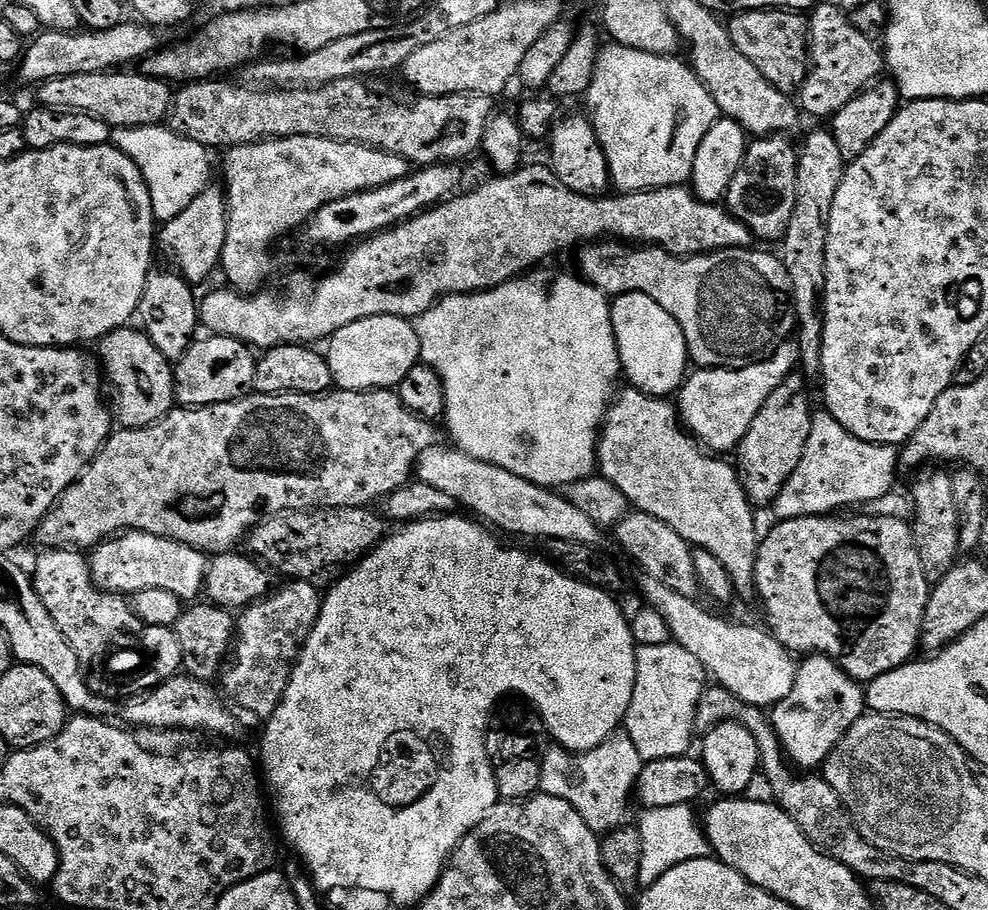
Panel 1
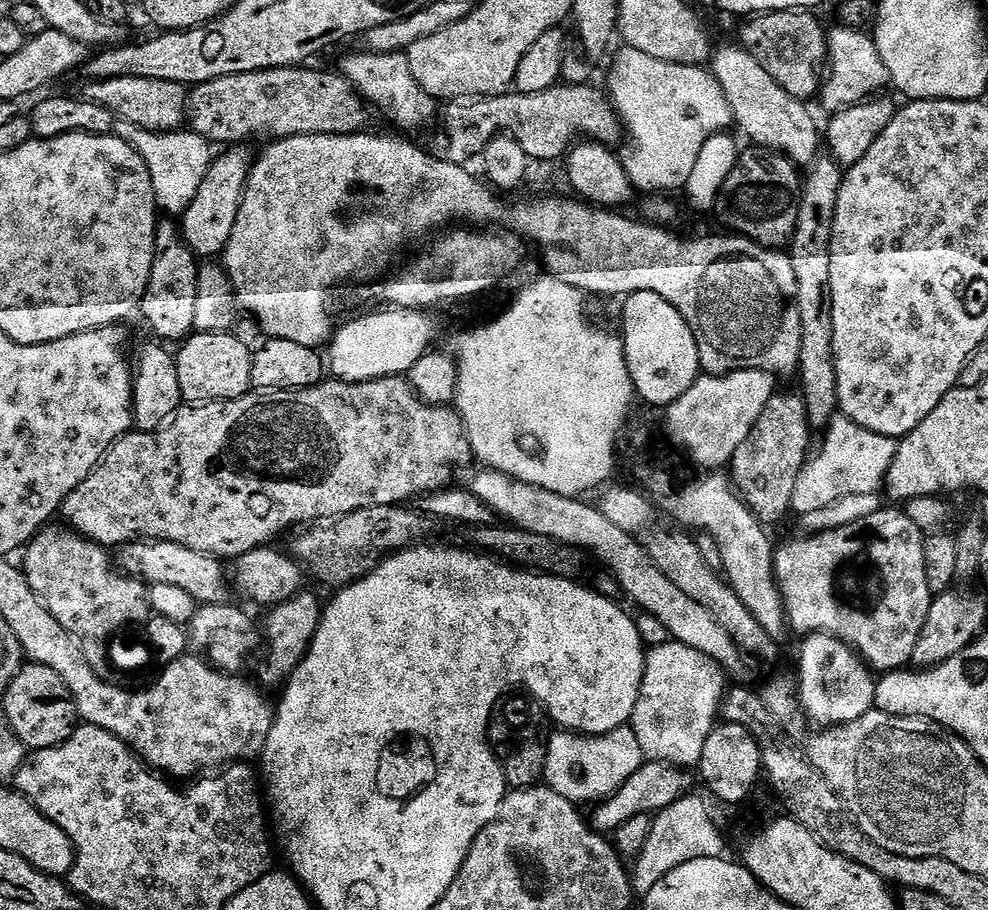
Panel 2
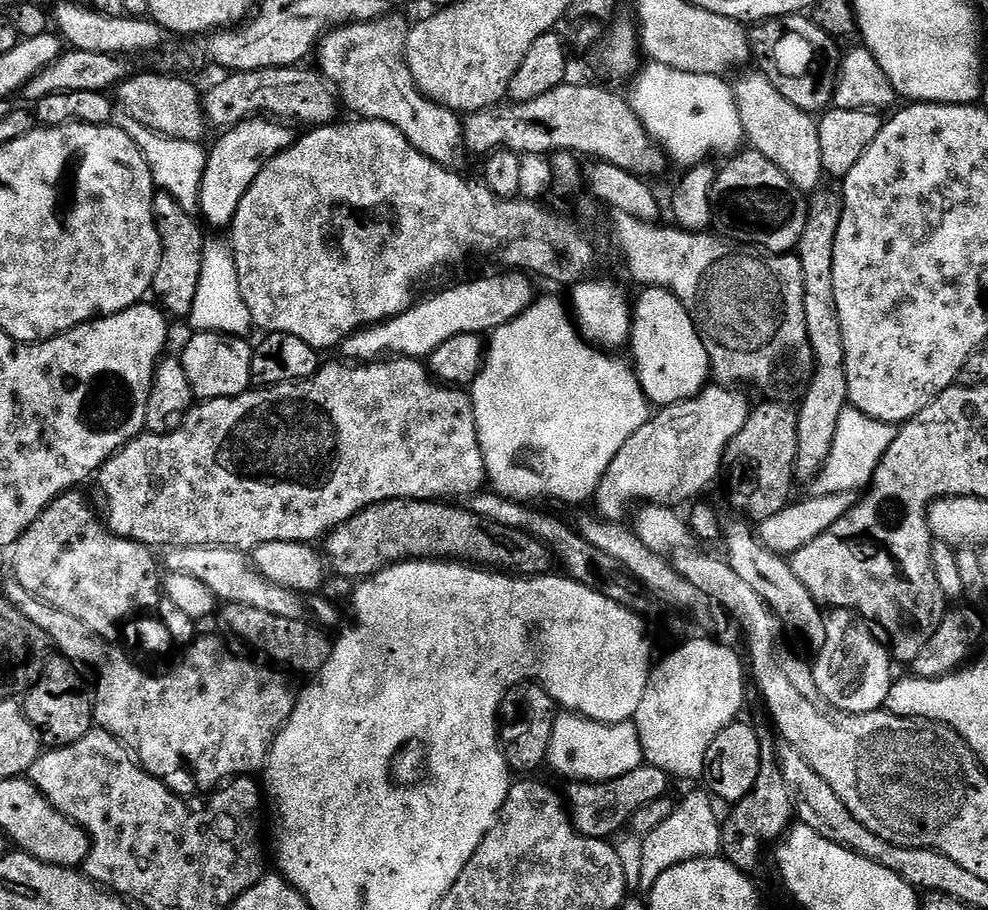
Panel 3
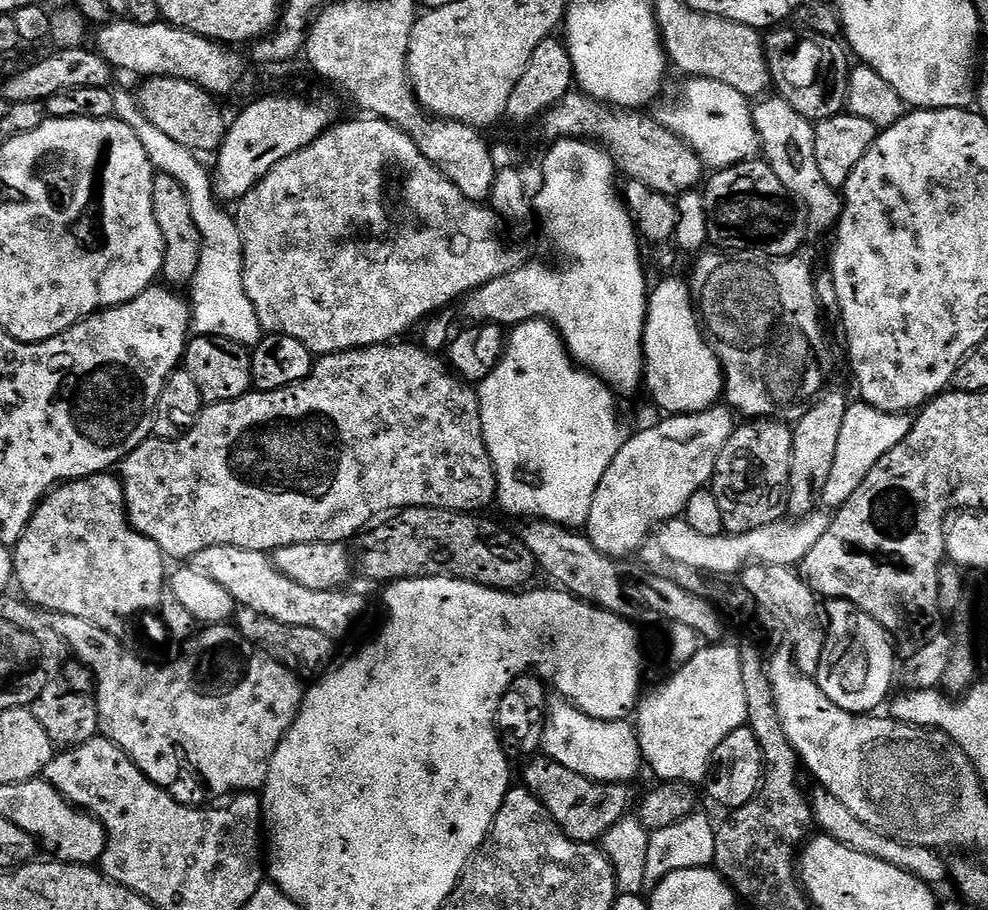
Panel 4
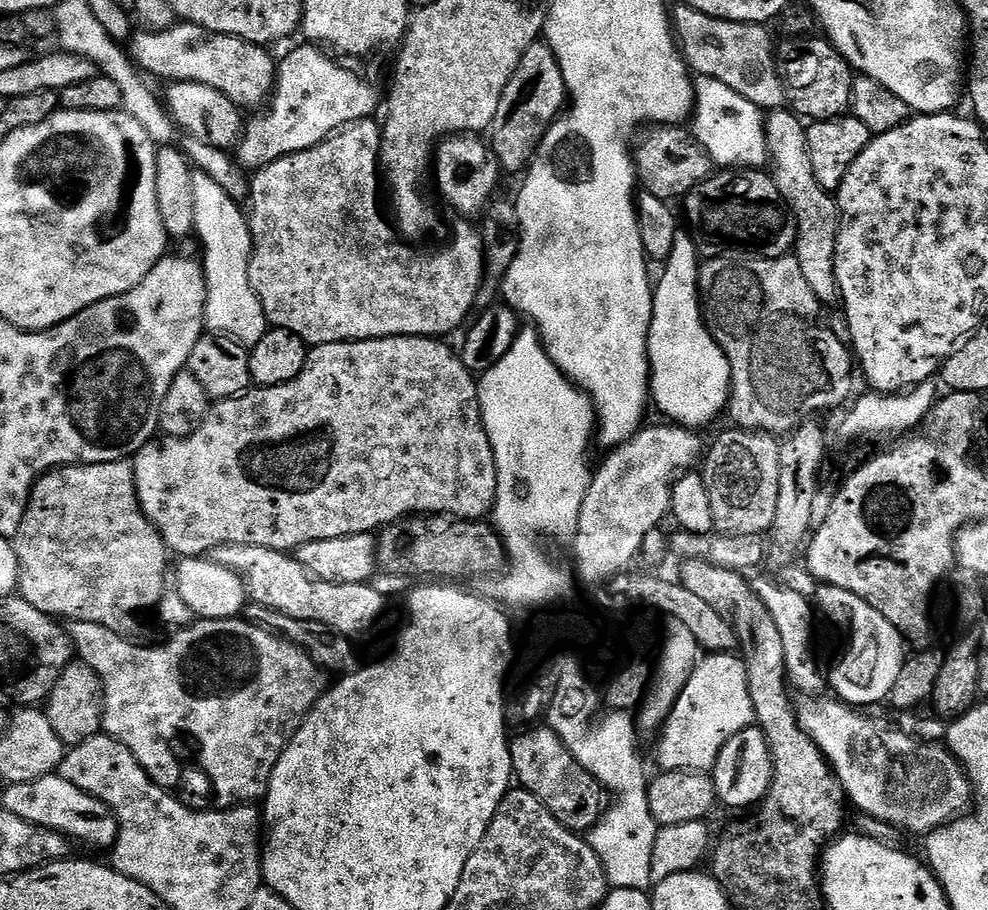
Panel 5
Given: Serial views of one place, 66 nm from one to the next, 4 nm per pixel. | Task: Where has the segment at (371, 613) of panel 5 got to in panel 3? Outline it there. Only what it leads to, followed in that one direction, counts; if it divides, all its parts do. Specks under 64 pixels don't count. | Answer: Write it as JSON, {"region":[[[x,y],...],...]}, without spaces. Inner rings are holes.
{"region":[[[186,546],[185,548],[173,548],[167,553],[168,556],[162,560],[163,567],[168,572],[174,574],[190,574],[190,578],[198,578],[198,582],[202,582],[208,589],[216,595],[217,601],[224,604],[241,604],[247,608],[254,610],[266,610],[266,614],[274,614],[278,618],[290,618],[291,620],[304,620],[307,612],[313,616],[311,619],[317,625],[328,626],[324,624],[336,624],[340,620],[340,612],[328,600],[323,600],[323,595],[316,594],[311,597],[312,600],[307,604],[305,597],[294,590],[286,590],[279,588],[276,584],[271,584],[265,580],[259,572],[252,566],[252,561],[245,553],[234,550],[233,548],[219,548],[218,546]]]}

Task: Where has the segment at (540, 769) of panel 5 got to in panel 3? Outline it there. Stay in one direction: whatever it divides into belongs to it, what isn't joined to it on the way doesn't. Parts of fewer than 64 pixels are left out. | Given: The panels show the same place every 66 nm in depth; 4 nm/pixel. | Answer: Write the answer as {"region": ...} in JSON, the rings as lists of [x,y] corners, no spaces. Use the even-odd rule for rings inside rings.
{"region":[[[641,766],[616,780],[602,784],[572,782],[567,785],[566,807],[572,818],[572,824],[586,838],[608,840],[615,832],[620,832],[631,825],[634,814],[655,800],[665,799],[669,795],[670,777],[662,770],[651,766]]]}

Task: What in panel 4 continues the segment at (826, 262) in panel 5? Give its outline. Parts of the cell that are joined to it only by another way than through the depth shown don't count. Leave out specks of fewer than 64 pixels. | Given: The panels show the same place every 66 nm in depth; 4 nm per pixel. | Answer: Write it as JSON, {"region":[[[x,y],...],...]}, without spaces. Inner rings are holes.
{"region":[[[761,99],[752,110],[762,159],[768,163],[770,170],[774,170],[774,174],[778,174],[778,179],[782,186],[786,186],[792,199],[802,205],[806,213],[807,231],[831,233],[840,221],[842,196],[820,173],[818,157],[814,154],[816,124],[802,118],[802,114],[798,114],[798,110],[794,110],[794,106],[790,106],[785,100],[768,99]]]}

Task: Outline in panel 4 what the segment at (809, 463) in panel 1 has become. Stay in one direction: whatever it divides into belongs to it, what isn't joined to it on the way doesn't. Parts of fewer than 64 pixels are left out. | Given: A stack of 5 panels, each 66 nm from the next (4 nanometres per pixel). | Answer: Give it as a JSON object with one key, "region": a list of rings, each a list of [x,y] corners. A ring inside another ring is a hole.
{"region":[[[858,400],[849,405],[845,421],[842,422],[841,433],[838,436],[837,453],[834,456],[830,474],[824,478],[821,491],[823,505],[836,509],[849,500],[854,491],[866,478],[878,461],[894,446],[898,446],[912,429],[913,417],[909,413],[880,412],[876,407],[870,407]]]}

